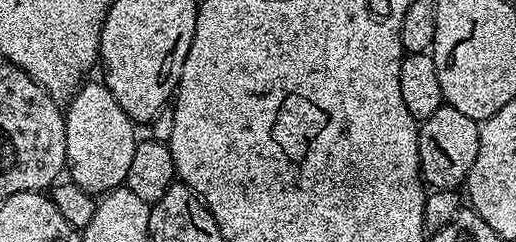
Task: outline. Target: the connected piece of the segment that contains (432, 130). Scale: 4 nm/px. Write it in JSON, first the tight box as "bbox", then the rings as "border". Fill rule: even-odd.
{"bbox":[419,104,480,190],"border":[[[444,104],[433,112],[433,116],[422,119],[419,127],[419,169],[421,177],[428,187],[436,190],[453,190],[466,183],[469,172],[473,168],[473,160],[477,160],[479,147],[480,123],[475,122],[465,112],[457,112],[457,108]]]}

